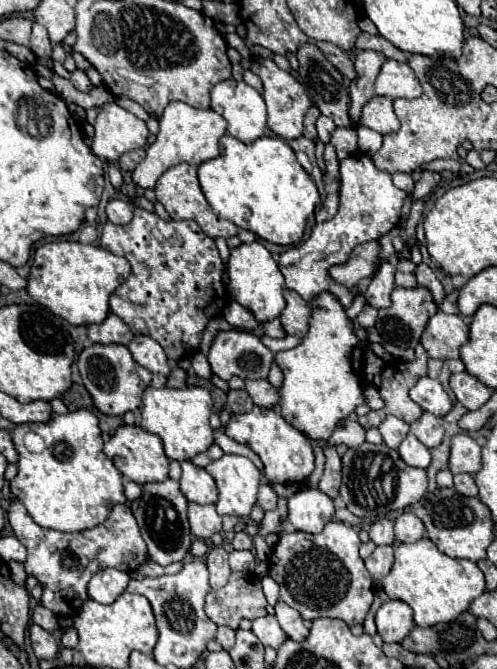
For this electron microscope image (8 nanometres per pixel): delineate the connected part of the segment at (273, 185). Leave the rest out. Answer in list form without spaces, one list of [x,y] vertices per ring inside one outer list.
[[[225,134],[219,140],[219,146],[221,146],[221,154],[199,166],[199,184],[213,212],[225,220],[231,220],[239,228],[255,232],[261,240],[283,244],[283,246],[299,242],[303,236],[307,218],[309,214],[313,214],[321,196],[313,178],[297,162],[291,146],[283,138],[277,138],[277,136],[261,136],[251,144],[243,144],[241,140],[229,134]]]

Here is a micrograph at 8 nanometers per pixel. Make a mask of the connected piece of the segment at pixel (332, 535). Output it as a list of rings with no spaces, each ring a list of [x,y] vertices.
[[[329,522],[323,532],[279,532],[279,542],[269,558],[269,574],[281,588],[281,600],[305,620],[321,616],[341,618],[347,626],[363,624],[373,604],[373,580],[359,558],[361,540],[343,522]]]

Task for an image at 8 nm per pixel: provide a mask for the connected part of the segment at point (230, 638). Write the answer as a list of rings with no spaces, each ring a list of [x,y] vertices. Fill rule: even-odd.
[[[219,626],[215,640],[217,640],[225,650],[231,650],[231,646],[235,644],[235,630],[231,630],[231,628],[227,628],[227,626]]]

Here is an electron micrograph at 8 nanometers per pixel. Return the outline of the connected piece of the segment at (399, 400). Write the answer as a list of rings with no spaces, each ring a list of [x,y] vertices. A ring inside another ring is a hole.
[[[421,344],[417,346],[415,352],[417,352],[417,356],[413,362],[395,362],[395,364],[387,366],[381,374],[383,382],[379,386],[381,398],[385,400],[385,406],[381,412],[385,416],[389,416],[389,414],[397,416],[407,424],[413,424],[423,414],[421,406],[415,404],[407,392],[421,376],[427,374],[429,356]]]

